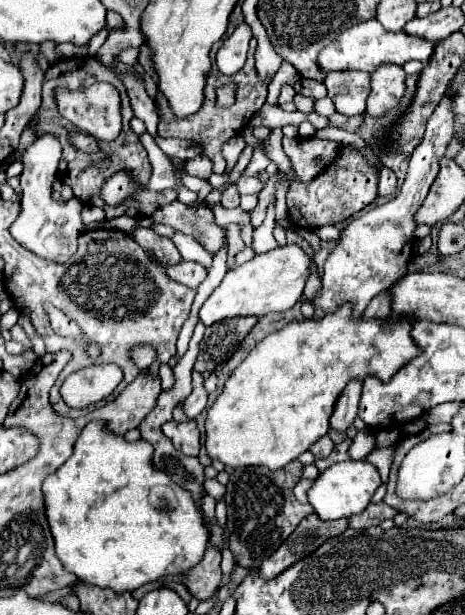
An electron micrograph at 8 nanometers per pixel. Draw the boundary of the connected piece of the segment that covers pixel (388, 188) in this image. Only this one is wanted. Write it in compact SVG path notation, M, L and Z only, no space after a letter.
M381 168L379 172L379 196L389 196L395 192L395 184L397 184L397 178L395 174L389 170L389 168Z

